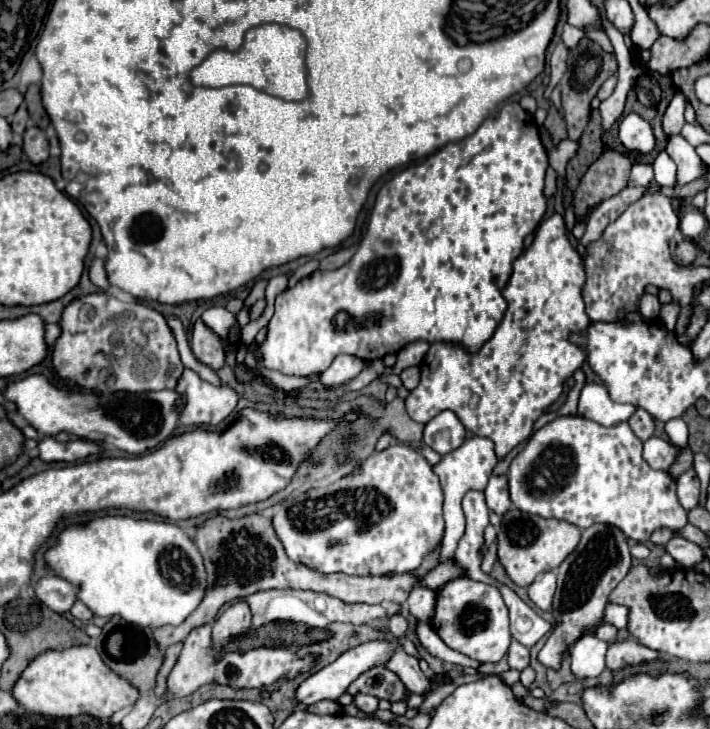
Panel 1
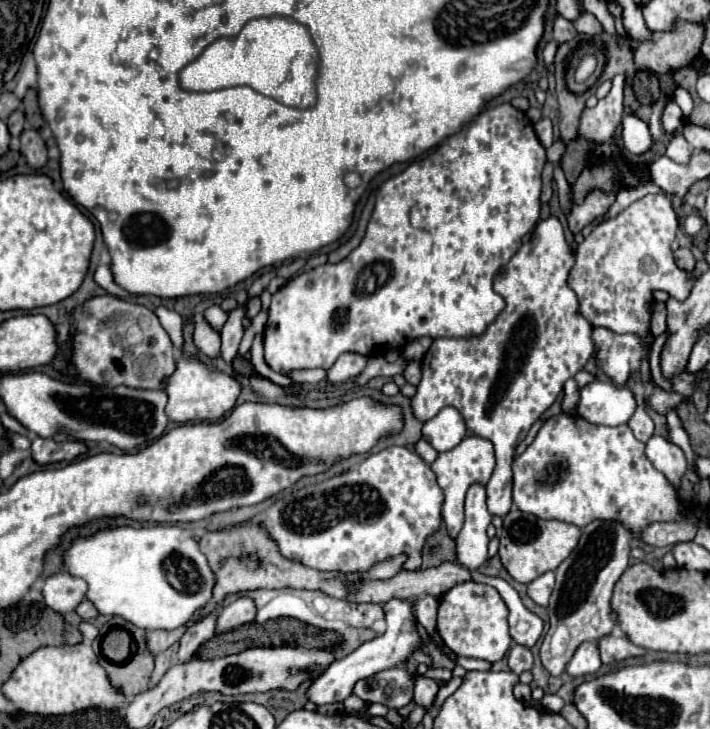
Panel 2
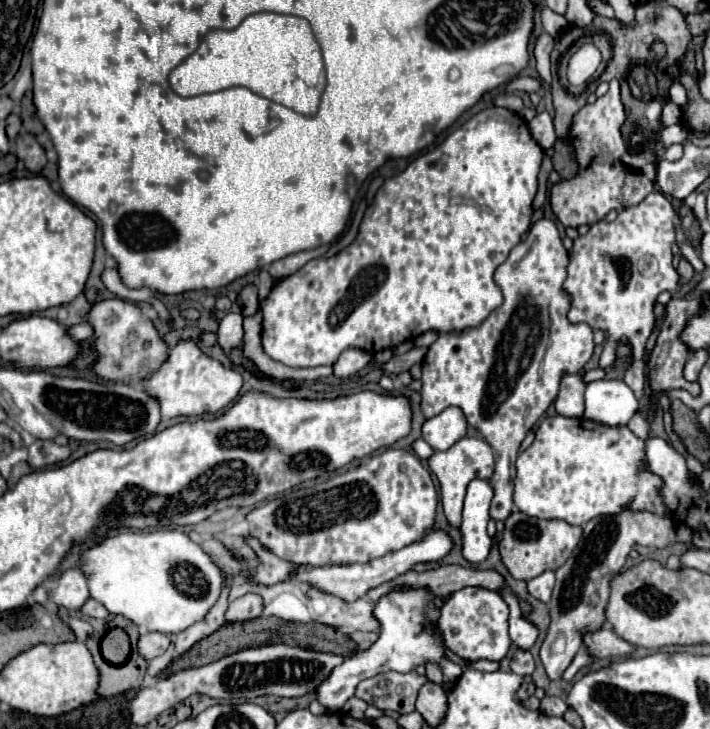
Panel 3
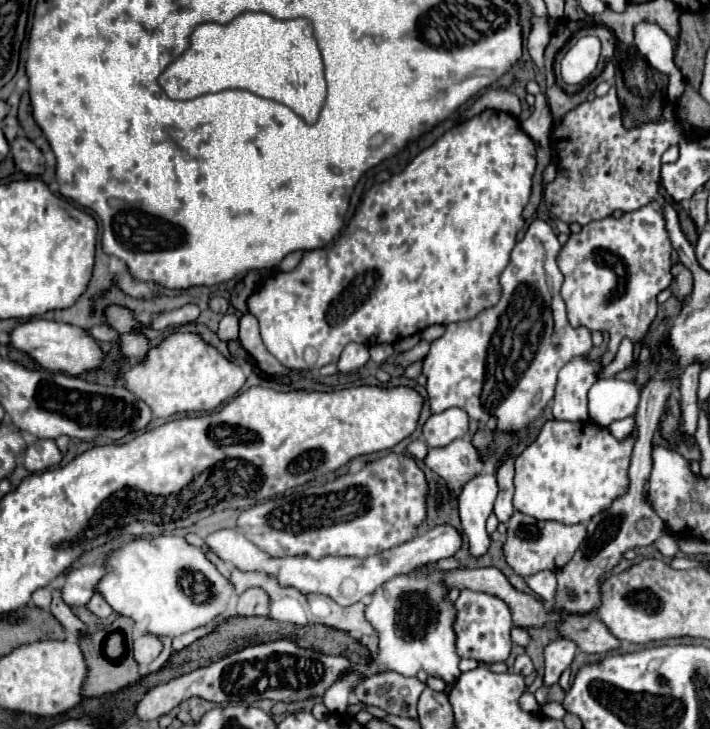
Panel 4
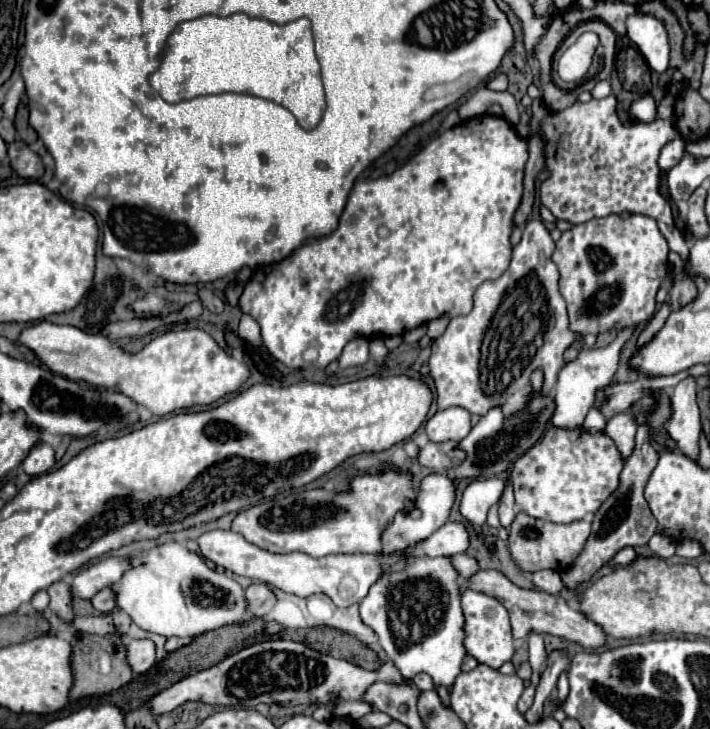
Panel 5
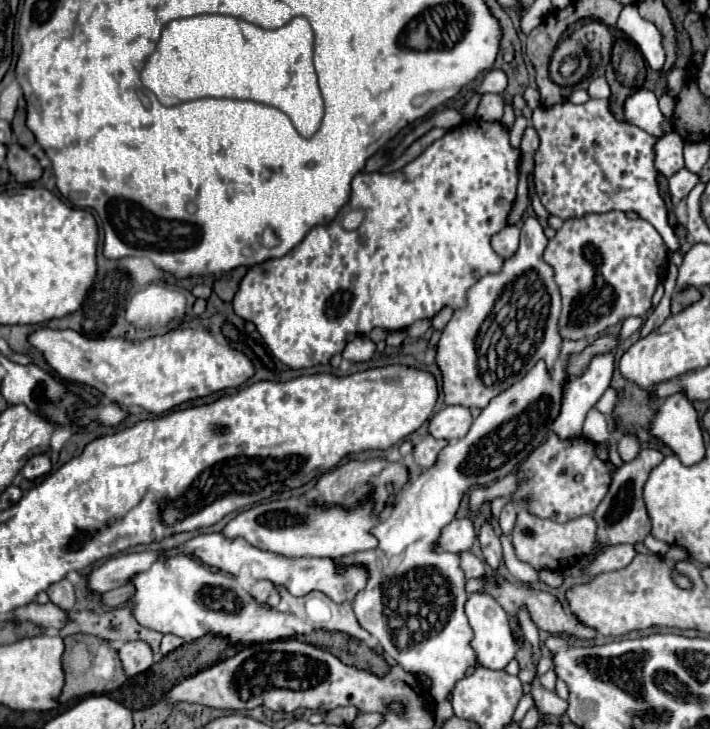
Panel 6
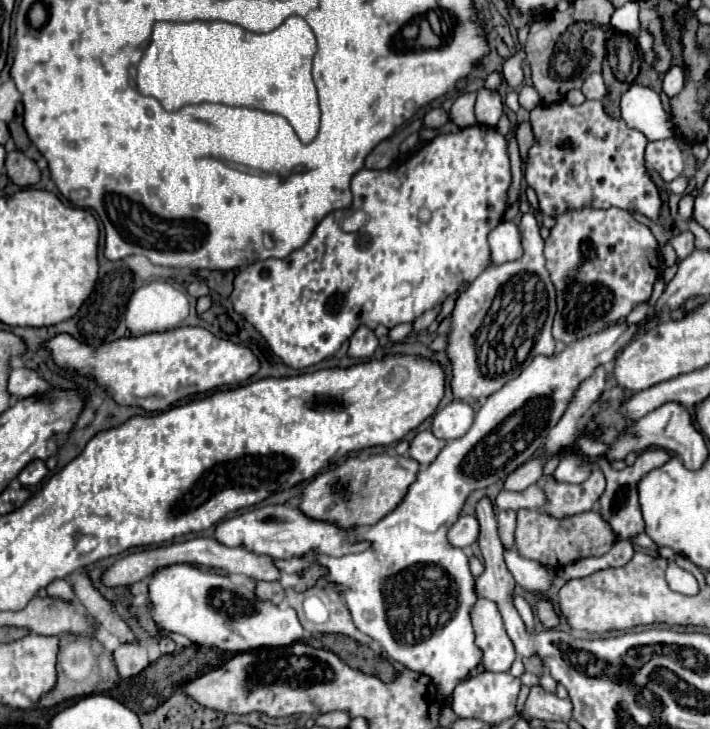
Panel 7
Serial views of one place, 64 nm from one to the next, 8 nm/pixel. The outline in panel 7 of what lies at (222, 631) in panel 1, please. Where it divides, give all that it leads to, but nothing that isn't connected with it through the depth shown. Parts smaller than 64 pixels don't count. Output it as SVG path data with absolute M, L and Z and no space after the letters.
M278 580L274 582L258 582L256 584L256 596L260 596L262 600L270 600L274 604L280 604L284 600L284 588L280 586Z

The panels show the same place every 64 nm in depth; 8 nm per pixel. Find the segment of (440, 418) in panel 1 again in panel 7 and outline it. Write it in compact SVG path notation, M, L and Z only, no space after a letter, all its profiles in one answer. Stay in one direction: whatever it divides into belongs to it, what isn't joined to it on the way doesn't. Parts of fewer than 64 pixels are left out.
M454 400L434 414L432 434L442 440L456 440L468 432L474 422L474 410L468 402Z

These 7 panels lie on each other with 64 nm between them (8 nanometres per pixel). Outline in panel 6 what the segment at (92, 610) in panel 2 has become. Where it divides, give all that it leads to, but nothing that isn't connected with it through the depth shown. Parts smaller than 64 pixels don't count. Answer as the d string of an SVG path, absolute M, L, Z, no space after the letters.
M126 584L126 586L120 586L120 588L116 588L116 590L110 590L110 592L106 592L104 596L102 596L102 602L106 604L106 606L110 606L110 608L118 608L118 606L122 606L128 598L132 598L134 596L134 584Z

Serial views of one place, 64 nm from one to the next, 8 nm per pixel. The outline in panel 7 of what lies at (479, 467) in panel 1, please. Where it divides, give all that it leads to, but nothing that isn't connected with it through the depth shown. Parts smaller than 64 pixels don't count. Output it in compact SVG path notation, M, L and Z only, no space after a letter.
M424 430L412 438L408 454L410 458L418 460L422 466L428 466L432 464L432 460L436 460L440 450L442 450L442 440L436 438L430 430Z

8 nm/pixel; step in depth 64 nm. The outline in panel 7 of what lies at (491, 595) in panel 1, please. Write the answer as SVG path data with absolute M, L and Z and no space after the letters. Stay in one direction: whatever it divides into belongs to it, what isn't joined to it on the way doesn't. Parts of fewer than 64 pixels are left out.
M480 598L472 612L472 624L476 632L476 644L484 650L484 668L490 672L508 672L516 652L512 640L504 632L496 604Z

